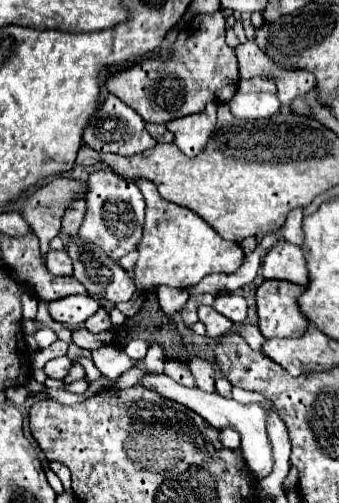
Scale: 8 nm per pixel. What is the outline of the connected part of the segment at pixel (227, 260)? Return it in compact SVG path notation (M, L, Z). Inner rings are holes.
M136 179L134 183L146 199L144 235L138 245L140 257L134 271L138 289L158 285L186 289L210 273L234 273L242 265L244 253L238 243L222 239L200 215L188 211L188 207L164 201L152 181Z

